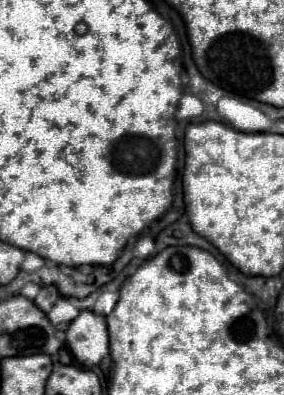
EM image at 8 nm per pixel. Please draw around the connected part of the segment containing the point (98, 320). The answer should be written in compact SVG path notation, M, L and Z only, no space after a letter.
M82 310L66 332L66 344L82 366L96 366L108 356L108 328L104 316Z

